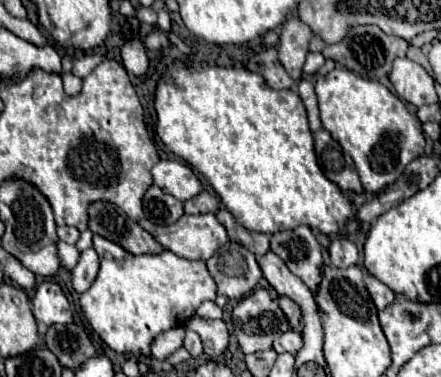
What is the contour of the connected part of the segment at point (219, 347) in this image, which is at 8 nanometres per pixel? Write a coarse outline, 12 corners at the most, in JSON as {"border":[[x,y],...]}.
{"border":[[193,315],[185,327],[199,333],[203,349],[217,359],[229,333],[221,319]]}

